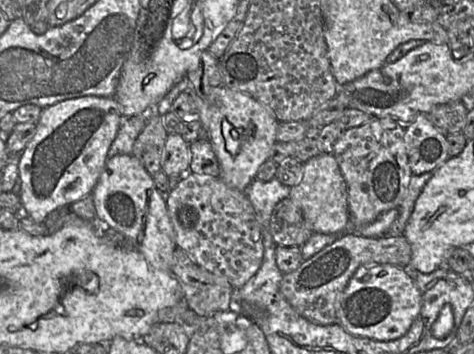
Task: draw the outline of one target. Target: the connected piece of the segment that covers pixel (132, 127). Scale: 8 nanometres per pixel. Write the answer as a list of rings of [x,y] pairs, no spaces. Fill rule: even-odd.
[[[150,106],[143,113],[124,117],[118,133],[108,151],[108,158],[117,154],[132,154],[133,144],[148,122],[150,116],[156,116],[155,106]]]

